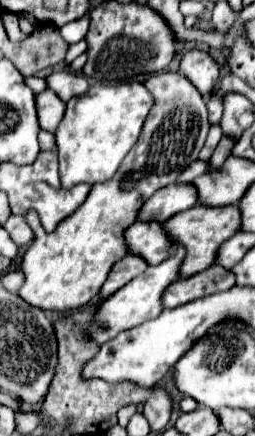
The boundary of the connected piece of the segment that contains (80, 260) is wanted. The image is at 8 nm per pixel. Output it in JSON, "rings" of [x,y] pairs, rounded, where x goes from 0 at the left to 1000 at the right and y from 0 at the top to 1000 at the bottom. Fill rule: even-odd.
{"rings":[[[678,165],[608,170],[569,183],[569,197],[592,206],[608,243],[569,275],[545,326],[490,358],[451,404],[357,427],[325,477],[271,495],[271,505],[247,505],[216,532],[176,537],[153,505],[122,509],[137,550],[90,583],[82,615],[98,651],[75,665],[75,679],[122,702],[271,716],[373,688],[443,606],[506,583],[490,578],[490,523],[537,509],[537,486],[569,459],[624,431],[678,422],[694,404],[773,367],[820,303],[796,220],[725,174]]]}

